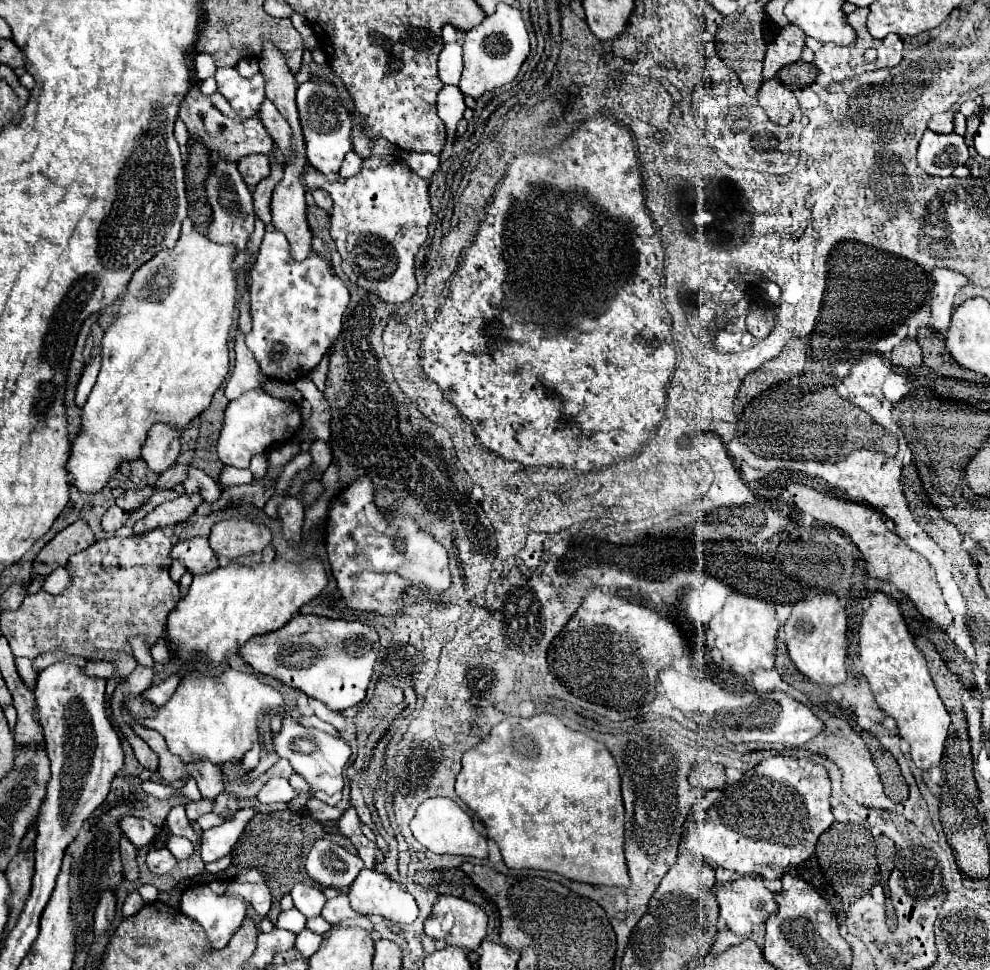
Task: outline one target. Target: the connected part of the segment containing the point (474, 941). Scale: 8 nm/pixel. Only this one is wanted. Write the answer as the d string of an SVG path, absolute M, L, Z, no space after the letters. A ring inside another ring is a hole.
M439 896L437 902L433 904L431 916L425 920L425 934L435 940L443 938L447 944L457 946L457 948L477 950L487 934L487 914L479 906L475 906L463 898Z

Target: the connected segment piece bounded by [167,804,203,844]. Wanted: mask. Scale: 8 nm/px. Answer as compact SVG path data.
M175 806L171 808L169 816L167 816L167 826L175 836L185 836L189 838L193 844L201 844L203 840L203 832L195 832L189 818L185 816L185 806Z

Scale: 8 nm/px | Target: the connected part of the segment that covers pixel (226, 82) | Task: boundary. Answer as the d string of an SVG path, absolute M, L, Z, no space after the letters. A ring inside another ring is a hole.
M217 68L215 74L219 92L229 100L233 110L245 120L253 116L261 102L265 100L265 78L255 74L253 78L243 78L235 68Z

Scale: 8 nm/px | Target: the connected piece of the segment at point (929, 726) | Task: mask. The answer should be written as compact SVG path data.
M875 592L859 630L859 658L863 662L863 674L871 684L871 692L879 708L897 722L901 738L909 742L915 766L929 770L931 766L939 766L943 758L951 716L933 686L927 662L911 635L899 606L883 592Z

